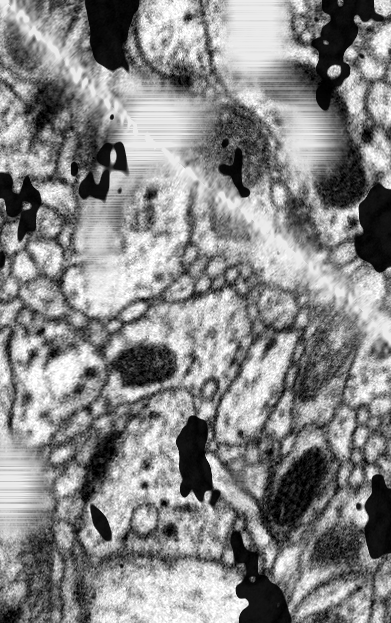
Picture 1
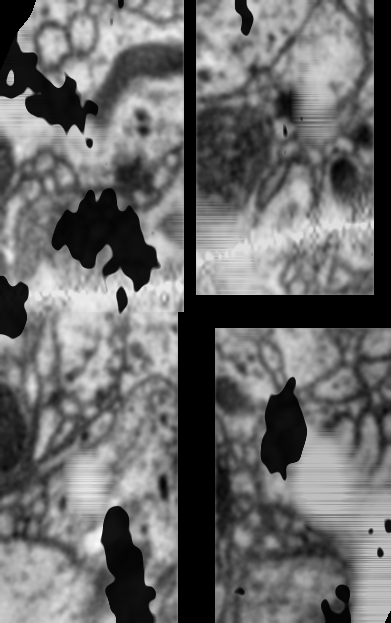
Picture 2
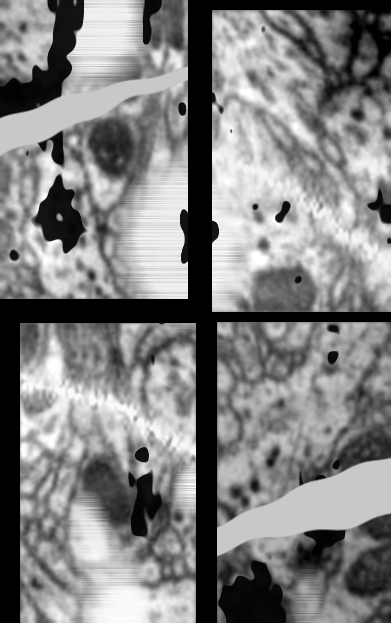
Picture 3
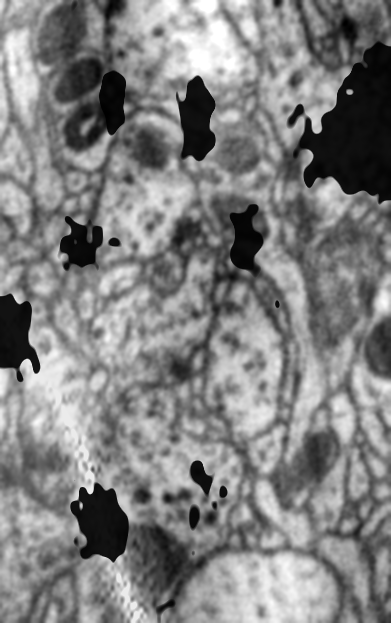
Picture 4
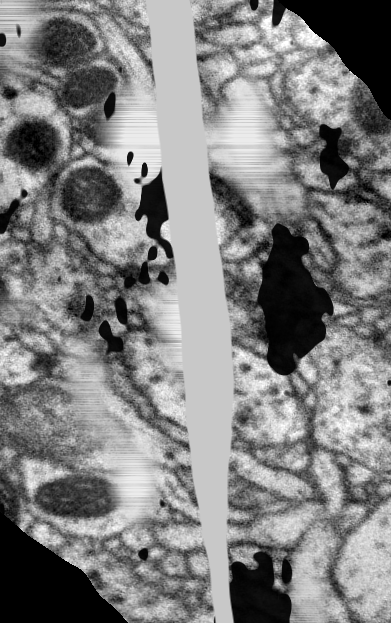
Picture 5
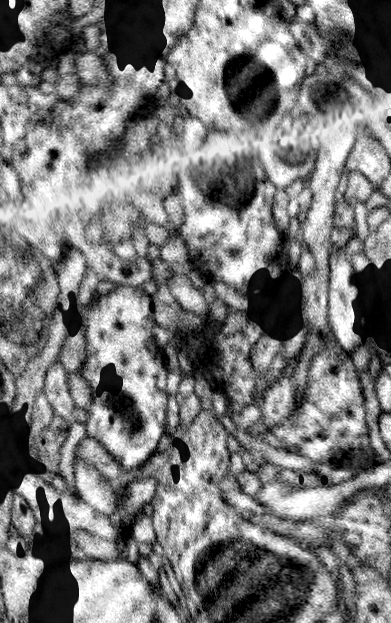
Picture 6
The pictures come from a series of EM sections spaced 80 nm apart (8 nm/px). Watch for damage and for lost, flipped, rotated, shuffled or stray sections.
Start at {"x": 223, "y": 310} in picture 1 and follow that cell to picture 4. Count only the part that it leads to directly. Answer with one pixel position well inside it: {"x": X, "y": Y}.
{"x": 147, "y": 339}

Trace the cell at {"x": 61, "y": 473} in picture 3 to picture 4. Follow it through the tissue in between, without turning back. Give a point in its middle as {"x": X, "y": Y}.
{"x": 359, "y": 480}

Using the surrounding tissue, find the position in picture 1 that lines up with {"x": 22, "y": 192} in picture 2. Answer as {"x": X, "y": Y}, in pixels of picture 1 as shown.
{"x": 377, "y": 277}

